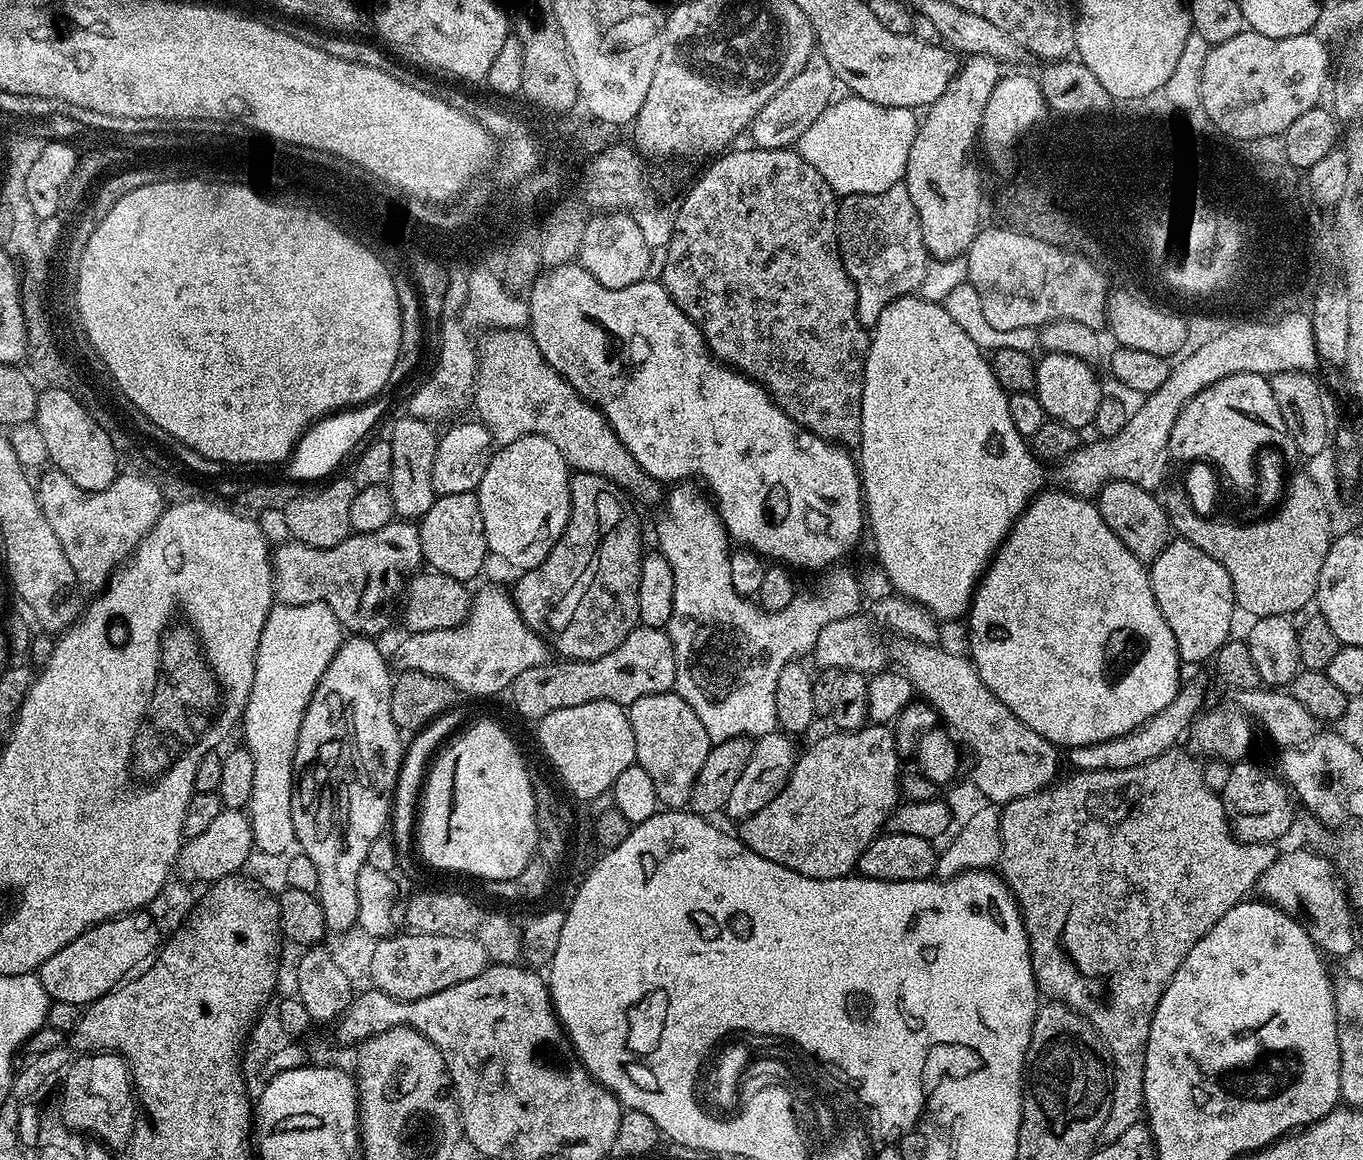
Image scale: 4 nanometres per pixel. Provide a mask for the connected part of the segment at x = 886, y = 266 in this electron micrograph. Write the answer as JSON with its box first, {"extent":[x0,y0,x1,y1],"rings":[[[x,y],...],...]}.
{"extent":[836,183,930,328],"rings":[[[904,183],[890,186],[884,193],[845,195],[839,201],[836,213],[836,241],[840,243],[840,257],[846,266],[846,274],[850,274],[856,287],[856,317],[864,328],[875,328],[878,318],[882,318],[882,310],[886,310],[890,302],[921,291],[930,257],[922,238],[918,210],[914,210],[910,190]]]}

